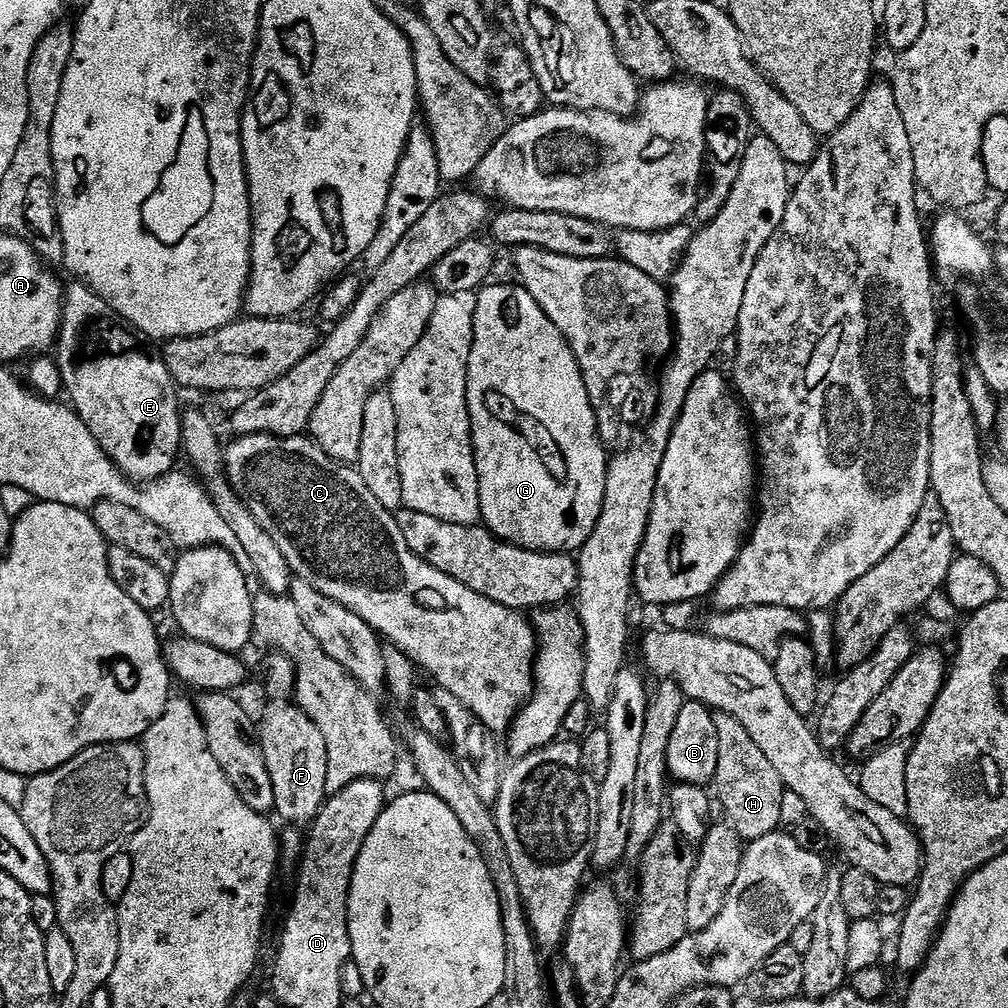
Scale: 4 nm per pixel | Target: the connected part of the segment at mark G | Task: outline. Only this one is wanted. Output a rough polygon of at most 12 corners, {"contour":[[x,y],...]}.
{"contour":[[480,288],[468,413],[483,527],[576,554],[610,452],[564,335]]}

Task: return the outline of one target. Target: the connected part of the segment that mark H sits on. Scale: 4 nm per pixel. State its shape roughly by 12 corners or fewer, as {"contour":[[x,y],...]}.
{"contour":[[713,713],[714,781],[743,841],[777,831],[785,786],[733,715]]}

